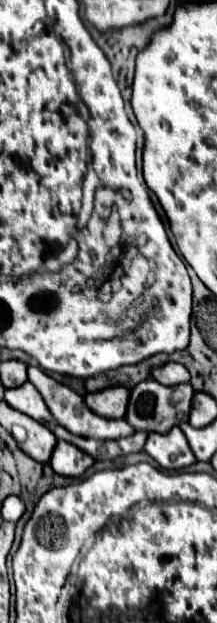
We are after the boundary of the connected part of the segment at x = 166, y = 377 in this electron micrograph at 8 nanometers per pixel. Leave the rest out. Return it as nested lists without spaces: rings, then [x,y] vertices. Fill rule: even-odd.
[[[167,362],[167,364],[159,366],[159,368],[153,368],[153,370],[151,370],[151,376],[153,376],[157,382],[165,384],[165,386],[175,386],[175,384],[189,382],[189,372],[187,372],[187,368],[185,368],[183,364],[179,364],[179,362]]]

